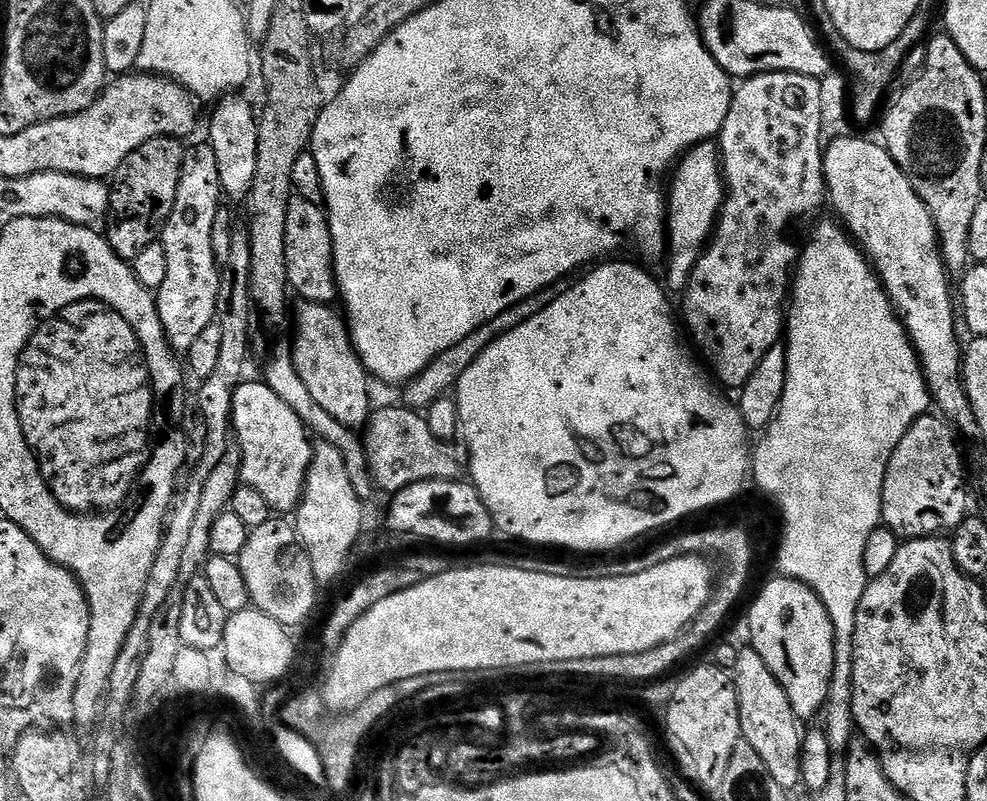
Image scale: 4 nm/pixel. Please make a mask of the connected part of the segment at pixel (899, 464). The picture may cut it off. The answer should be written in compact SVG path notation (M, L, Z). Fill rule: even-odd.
M932 415L919 416L912 429L902 438L902 442L898 442L898 446L892 451L882 482L880 514L883 523L894 535L904 540L921 540L924 536L951 533L970 512L968 492L964 489L964 464L960 461L960 448L956 445L957 433L943 415Z

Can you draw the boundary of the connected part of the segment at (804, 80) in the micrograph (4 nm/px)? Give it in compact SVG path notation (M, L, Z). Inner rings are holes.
M767 72L761 76L747 77L741 84L744 85L741 88L737 87L733 91L732 105L726 114L726 122L722 126L718 137L718 151L726 189L724 204L720 208L720 215L712 233L712 239L709 240L707 248L701 252L698 262L688 279L688 286L682 292L682 296L684 296L684 320L688 323L689 334L696 339L696 344L700 347L701 353L699 352L699 355L703 357L706 364L706 359L708 359L709 365L707 364L707 367L714 373L715 379L725 389L733 388L733 390L743 388L750 378L750 374L754 374L758 362L762 362L762 358L766 358L766 354L775 344L781 343L782 333L786 328L786 297L790 292L790 281L794 275L794 265L798 260L798 248L792 245L792 240L788 237L788 231L791 230L792 223L799 216L808 216L811 212L818 211L820 203L825 203L826 200L824 148L820 139L820 131L822 130L822 105L820 99L822 90L820 89L820 80L814 76L803 76L793 72Z

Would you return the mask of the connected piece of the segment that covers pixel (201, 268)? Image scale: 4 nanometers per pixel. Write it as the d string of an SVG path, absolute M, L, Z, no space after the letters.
M201 142L184 153L174 210L159 238L166 250L166 278L154 292L156 309L168 344L177 354L187 354L202 330L216 319L221 265L214 258L212 235L214 218L221 207L218 158L214 158L211 144Z

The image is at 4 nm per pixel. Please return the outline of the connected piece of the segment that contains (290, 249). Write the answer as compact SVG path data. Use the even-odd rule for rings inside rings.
M292 195L286 221L286 274L288 287L297 292L300 300L315 304L335 305L338 300L336 271L332 257L332 239L328 225L328 213L321 205L306 202L306 198Z

